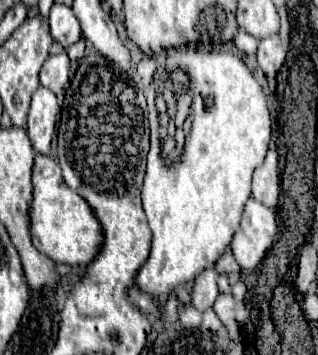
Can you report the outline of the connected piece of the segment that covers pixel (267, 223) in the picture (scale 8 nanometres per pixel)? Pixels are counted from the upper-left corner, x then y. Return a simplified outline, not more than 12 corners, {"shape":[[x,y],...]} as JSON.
{"shape":[[249,198],[231,250],[255,270],[277,240],[275,210]]}

